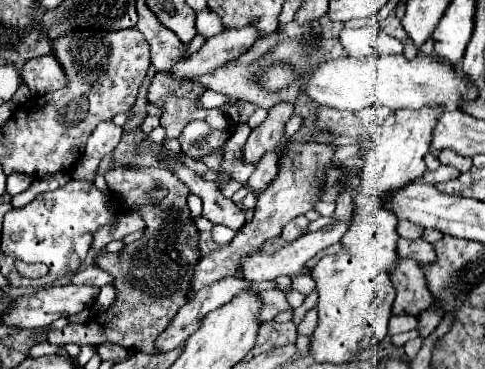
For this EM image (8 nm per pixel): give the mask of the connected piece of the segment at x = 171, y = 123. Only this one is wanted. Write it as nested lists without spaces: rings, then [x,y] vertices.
[[[164,71],[156,73],[156,75],[150,79],[146,99],[148,99],[148,103],[152,103],[152,105],[156,105],[158,109],[162,109],[160,123],[162,123],[164,129],[166,129],[166,139],[178,139],[180,129],[184,129],[184,127],[186,127],[190,121],[194,121],[194,119],[202,119],[202,121],[206,121],[210,127],[220,129],[220,131],[230,127],[230,121],[226,119],[226,115],[222,115],[220,109],[204,109],[204,107],[200,107],[200,105],[196,103],[198,97],[200,97],[204,91],[206,91],[204,85],[200,85],[200,83],[196,83],[196,81],[190,81],[190,79],[176,79],[176,77],[172,77],[170,73],[164,73]]]

